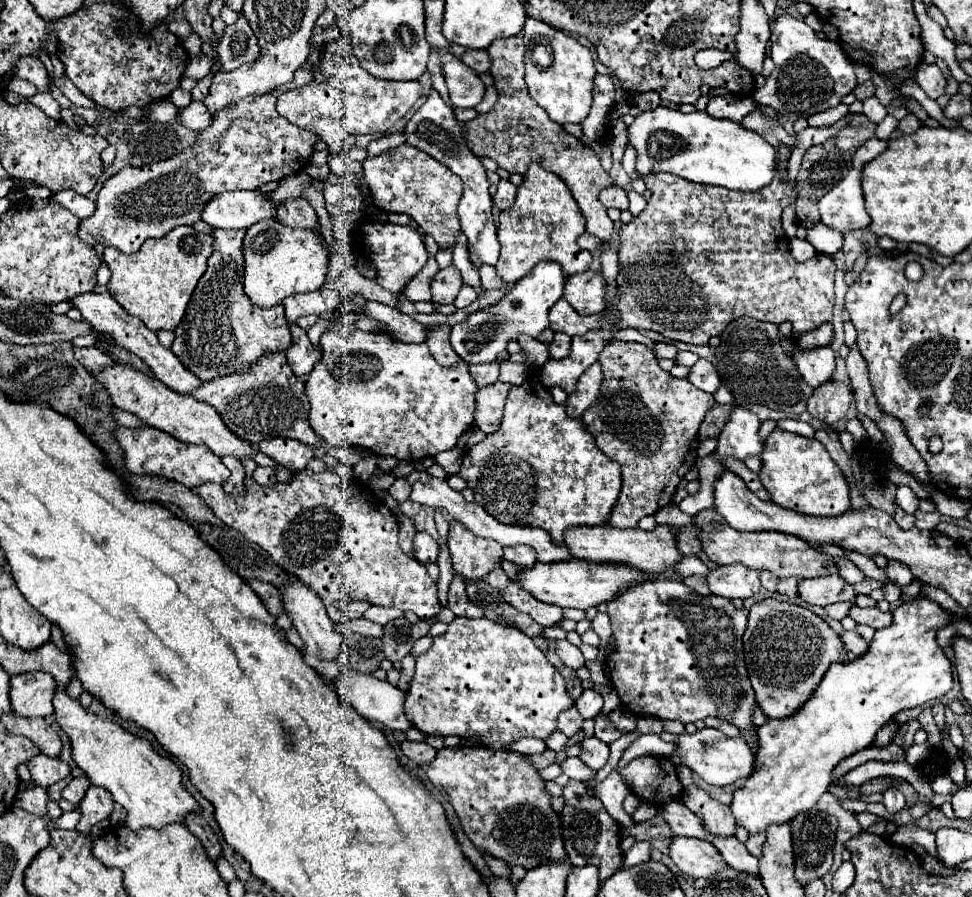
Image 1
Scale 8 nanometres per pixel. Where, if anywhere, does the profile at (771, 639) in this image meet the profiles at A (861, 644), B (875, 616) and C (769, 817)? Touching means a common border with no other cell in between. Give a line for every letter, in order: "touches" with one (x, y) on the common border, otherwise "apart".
A: touches (845, 647)
B: apart
C: touches (813, 691)

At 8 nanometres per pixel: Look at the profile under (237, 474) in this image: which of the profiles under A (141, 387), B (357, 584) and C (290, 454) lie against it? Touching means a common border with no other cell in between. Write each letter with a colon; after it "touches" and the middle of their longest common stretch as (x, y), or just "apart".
A: touches (230, 455)
B: touches (231, 493)
C: apart

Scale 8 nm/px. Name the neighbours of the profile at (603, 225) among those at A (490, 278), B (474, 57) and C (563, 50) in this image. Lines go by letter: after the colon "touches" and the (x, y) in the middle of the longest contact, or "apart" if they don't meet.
A: apart
B: touches (490, 59)
C: touches (528, 90)

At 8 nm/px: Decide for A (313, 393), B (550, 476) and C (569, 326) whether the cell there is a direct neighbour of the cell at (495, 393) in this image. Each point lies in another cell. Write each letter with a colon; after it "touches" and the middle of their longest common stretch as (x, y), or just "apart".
A: touches (475, 407)
B: touches (503, 412)
C: apart

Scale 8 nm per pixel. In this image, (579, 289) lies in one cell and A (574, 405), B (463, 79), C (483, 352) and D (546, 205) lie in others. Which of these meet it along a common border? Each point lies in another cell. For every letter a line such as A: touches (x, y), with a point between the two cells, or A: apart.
A: apart
B: apart
C: touches (563, 287)
D: touches (577, 273)

